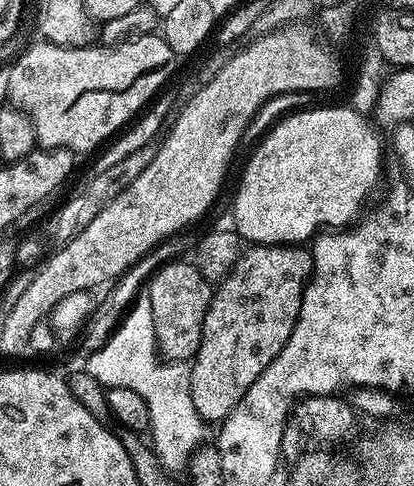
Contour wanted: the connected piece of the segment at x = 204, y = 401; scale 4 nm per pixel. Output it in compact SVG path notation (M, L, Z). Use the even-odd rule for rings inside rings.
M253 245L214 290L213 300L203 317L201 344L189 367L191 401L195 401L195 409L206 424L217 425L224 421L271 361L279 357L283 345L287 345L287 337L291 337L291 329L295 329L305 286L312 278L312 250L301 245Z

